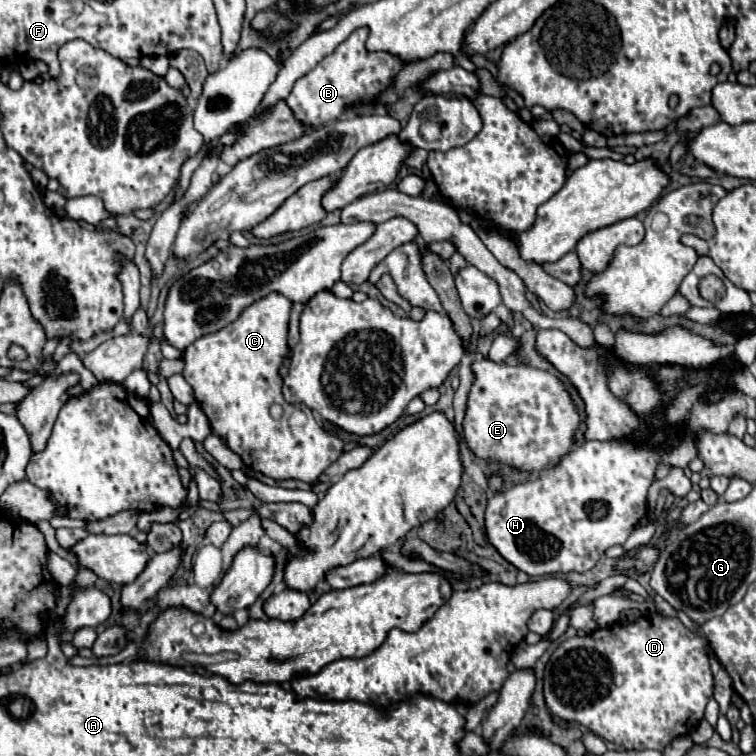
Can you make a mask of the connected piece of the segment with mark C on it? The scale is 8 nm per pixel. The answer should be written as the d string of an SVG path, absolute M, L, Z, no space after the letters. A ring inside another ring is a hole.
M269 293L267 297L255 301L251 307L247 307L237 321L227 325L225 329L199 337L193 345L189 345L183 353L185 359L185 381L193 387L195 399L205 411L211 433L221 437L227 447L237 453L245 467L263 473L271 479L299 479L305 483L313 483L319 479L319 475L343 453L343 439L327 431L315 417L309 417L309 425L305 427L291 427L287 423L287 417L291 415L291 405L285 403L281 395L283 377L279 375L279 367L289 357L291 349L287 347L287 323L289 323L289 311L291 301L279 293ZM273 403L283 405L285 415L281 419L273 419L269 413L269 407Z

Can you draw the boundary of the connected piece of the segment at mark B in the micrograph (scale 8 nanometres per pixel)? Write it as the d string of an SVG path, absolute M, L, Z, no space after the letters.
M367 27L355 29L331 55L319 61L315 69L311 69L305 77L301 77L291 95L285 99L293 117L303 127L321 127L327 121L339 119L345 111L363 105L377 105L379 95L391 87L395 75L407 65L407 61L385 53L385 51L367 51L365 39L369 31Z

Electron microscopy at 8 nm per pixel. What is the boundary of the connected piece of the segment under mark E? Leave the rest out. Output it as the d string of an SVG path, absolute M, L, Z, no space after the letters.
M469 353L471 367L475 371L475 383L467 403L467 415L463 421L465 439L477 457L493 459L497 463L509 463L523 471L539 471L551 459L559 461L563 455L571 451L573 433L579 425L581 417L573 407L571 397L557 377L547 371L531 369L531 367L509 367L505 363L495 363L491 359L483 359L481 355Z

